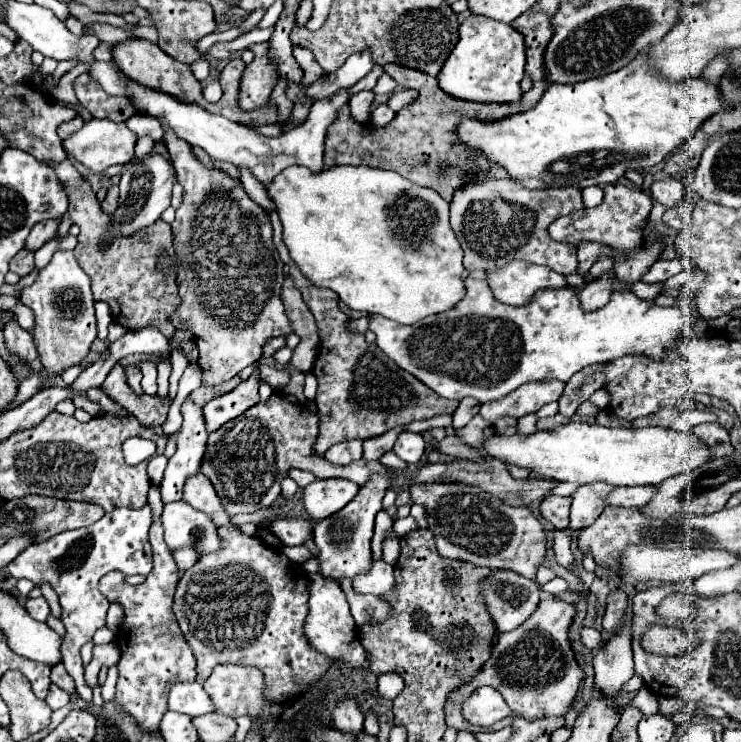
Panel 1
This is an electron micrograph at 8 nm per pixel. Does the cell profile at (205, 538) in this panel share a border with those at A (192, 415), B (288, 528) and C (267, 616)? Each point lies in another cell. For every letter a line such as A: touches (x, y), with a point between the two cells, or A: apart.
A: touches (172, 501)
B: apart
C: touches (218, 547)

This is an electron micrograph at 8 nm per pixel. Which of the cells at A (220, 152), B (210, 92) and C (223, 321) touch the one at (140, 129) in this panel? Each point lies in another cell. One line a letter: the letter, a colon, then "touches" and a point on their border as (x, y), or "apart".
A: touches (151, 115)
B: apart
C: touches (163, 130)

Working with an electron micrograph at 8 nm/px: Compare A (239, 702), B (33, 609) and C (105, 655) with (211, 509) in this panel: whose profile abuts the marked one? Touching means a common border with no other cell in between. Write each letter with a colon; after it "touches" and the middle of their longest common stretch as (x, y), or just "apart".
A: apart
B: apart
C: apart

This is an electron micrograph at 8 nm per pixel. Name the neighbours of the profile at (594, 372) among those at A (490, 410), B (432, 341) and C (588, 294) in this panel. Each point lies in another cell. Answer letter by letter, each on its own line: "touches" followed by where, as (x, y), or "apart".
A: touches (562, 393)
B: touches (583, 368)
C: apart

